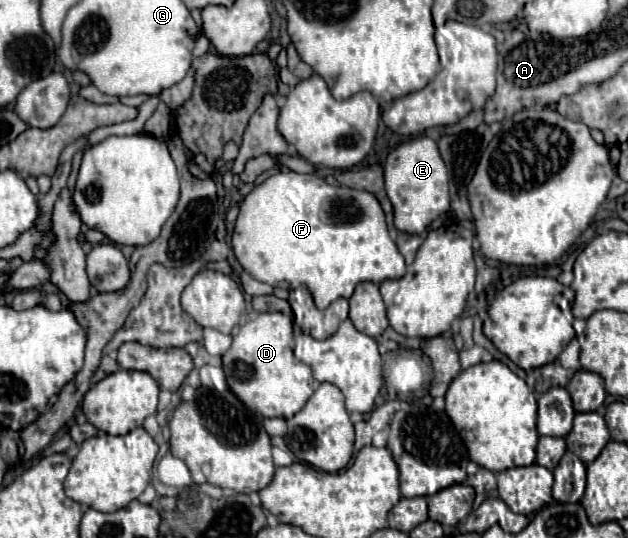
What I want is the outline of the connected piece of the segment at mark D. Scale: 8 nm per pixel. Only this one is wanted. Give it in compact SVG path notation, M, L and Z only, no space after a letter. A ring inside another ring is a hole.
M245 299L245 311L241 313L238 325L231 333L233 345L223 355L223 371L227 375L229 389L255 413L263 417L289 419L307 403L307 399L321 387L321 383L313 377L309 365L295 359L297 343L293 316L289 319L289 315L284 313L272 313L279 311L255 311L249 305L251 302Z

